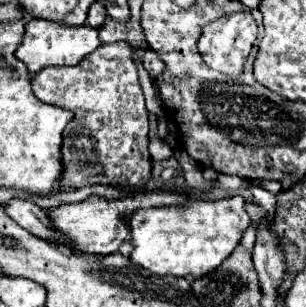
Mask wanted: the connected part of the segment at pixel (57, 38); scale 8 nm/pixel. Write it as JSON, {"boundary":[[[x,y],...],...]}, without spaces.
{"boundary":[[[34,18],[32,22],[26,24],[26,36],[16,50],[16,58],[28,66],[30,74],[36,74],[46,66],[58,66],[58,64],[74,66],[86,54],[96,50],[96,46],[100,46],[96,28],[90,28],[90,26],[70,28],[70,26],[60,26],[60,24],[54,24],[48,20],[36,20]]]}

